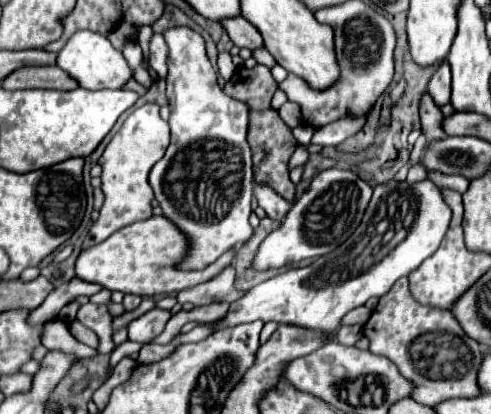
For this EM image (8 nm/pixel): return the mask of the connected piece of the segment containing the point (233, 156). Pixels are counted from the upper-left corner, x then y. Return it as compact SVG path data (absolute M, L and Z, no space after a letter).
M176 26L164 32L164 40L168 44L168 76L166 76L166 96L170 104L170 130L172 140L162 160L154 164L150 170L150 186L154 196L164 210L164 216L172 218L180 230L190 238L190 250L184 262L180 264L184 270L202 270L204 266L218 260L226 250L240 248L250 236L252 226L248 224L250 216L250 200L252 200L252 158L250 146L246 142L248 128L248 108L226 96L218 84L218 76L206 56L204 38L188 28Z

